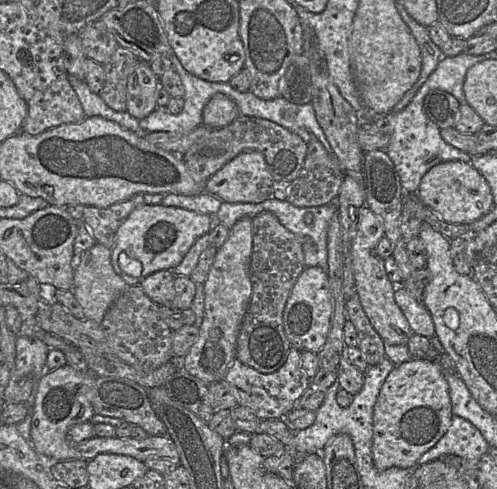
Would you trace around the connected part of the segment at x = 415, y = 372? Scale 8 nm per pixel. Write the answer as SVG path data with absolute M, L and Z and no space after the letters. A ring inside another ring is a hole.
M414 359L395 365L381 387L374 406L374 466L379 471L414 466L448 431L452 417L449 385L439 362Z

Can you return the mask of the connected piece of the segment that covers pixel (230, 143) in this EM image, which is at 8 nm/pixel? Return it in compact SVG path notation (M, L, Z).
M239 115L229 125L213 129L202 141L192 145L183 160L196 182L205 182L237 155L245 151L259 151L267 161L274 181L296 179L307 156L308 143L299 135L264 118Z

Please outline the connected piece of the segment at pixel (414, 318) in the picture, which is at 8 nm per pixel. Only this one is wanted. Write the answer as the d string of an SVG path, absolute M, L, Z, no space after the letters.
M396 287L395 301L406 316L414 334L427 338L436 335L433 319L424 304L413 297L404 287Z

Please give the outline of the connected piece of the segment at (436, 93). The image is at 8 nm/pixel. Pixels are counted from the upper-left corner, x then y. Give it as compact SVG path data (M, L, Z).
M434 89L423 102L426 116L440 129L455 127L460 114L460 102L449 92Z

